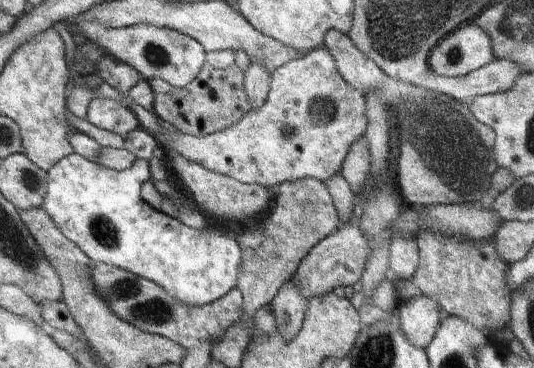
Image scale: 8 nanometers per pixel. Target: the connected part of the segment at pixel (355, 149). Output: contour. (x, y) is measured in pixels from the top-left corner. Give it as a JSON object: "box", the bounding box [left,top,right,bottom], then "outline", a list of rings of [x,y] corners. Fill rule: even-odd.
{"box":[341,136,371,192],"outline":[[[360,136],[351,146],[341,169],[342,177],[351,185],[354,192],[359,192],[371,171],[371,151],[366,136]]]}

